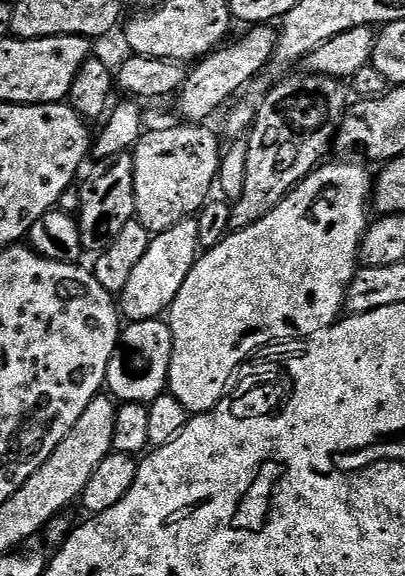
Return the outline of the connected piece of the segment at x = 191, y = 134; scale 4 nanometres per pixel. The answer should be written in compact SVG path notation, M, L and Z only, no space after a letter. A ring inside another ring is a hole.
M180 124L165 126L162 130L146 129L132 151L135 164L136 221L142 222L153 234L162 234L184 218L194 217L206 202L210 201L209 189L214 189L221 167L222 139L212 134L205 124Z

